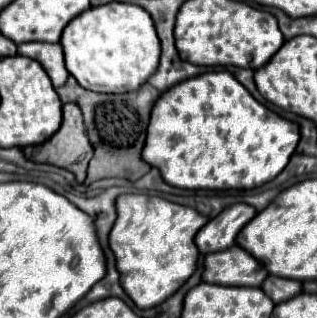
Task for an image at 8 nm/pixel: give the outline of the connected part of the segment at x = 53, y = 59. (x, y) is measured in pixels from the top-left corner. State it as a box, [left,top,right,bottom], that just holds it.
[19,42,69,88]

